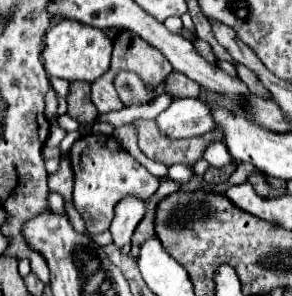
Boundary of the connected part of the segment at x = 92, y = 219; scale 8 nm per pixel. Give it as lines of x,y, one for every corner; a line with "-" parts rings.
86,134
70,148
70,164
74,170
74,208
82,214
86,230
102,234
114,220
116,204
126,196
148,200
156,194
160,178
152,176
130,152
126,152
114,136

